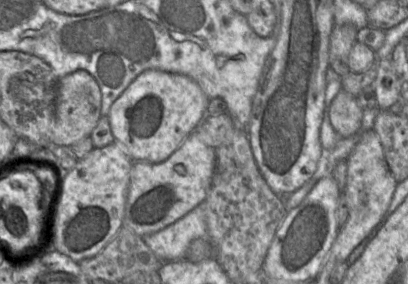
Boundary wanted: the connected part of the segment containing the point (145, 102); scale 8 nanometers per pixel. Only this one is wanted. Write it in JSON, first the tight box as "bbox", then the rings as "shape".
{"bbox":[107,70,209,161],"shape":[[[146,70],[132,81],[109,110],[107,116],[114,142],[118,142],[133,161],[165,161],[207,114],[209,101],[197,82],[186,75]]]}

